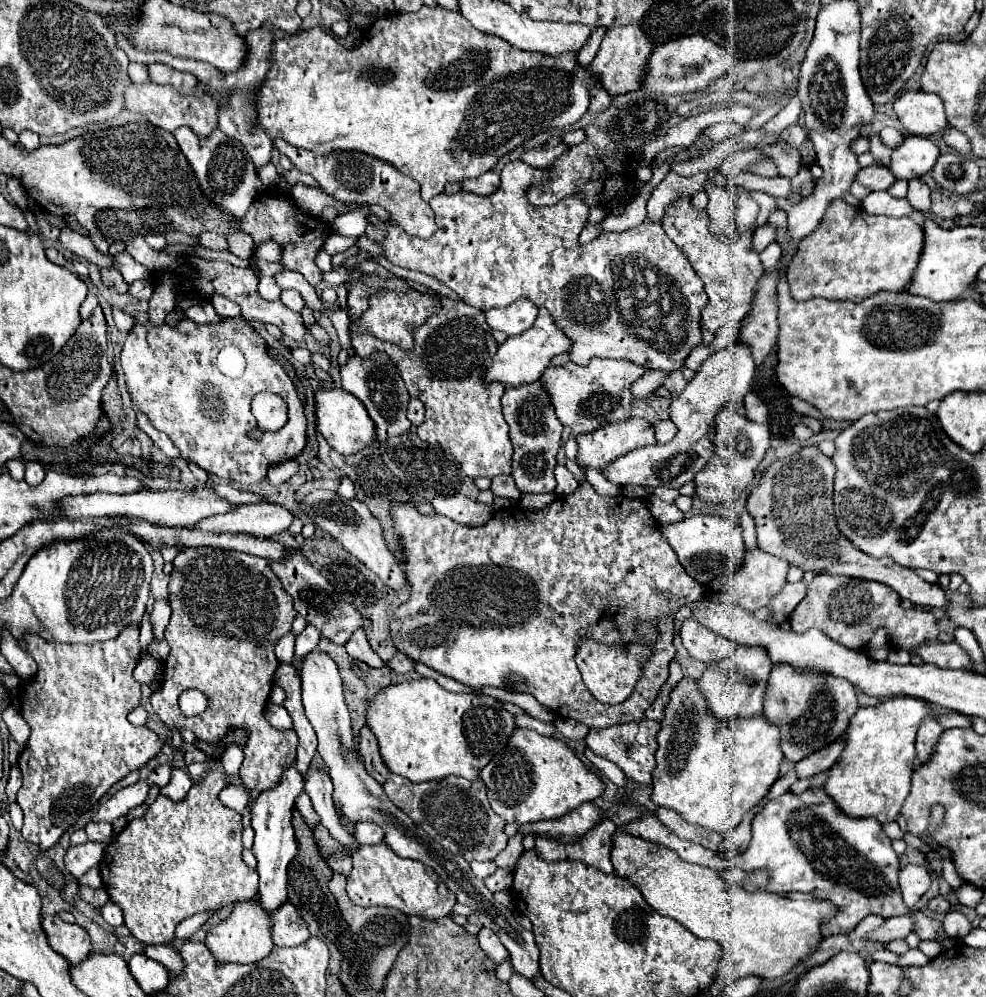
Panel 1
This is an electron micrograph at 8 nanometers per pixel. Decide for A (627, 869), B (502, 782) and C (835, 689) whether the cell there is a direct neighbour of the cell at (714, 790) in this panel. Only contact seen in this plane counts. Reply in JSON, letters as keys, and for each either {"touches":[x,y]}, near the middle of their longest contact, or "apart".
{"A":"apart","B":"apart","C":{"touches":[779,734]}}

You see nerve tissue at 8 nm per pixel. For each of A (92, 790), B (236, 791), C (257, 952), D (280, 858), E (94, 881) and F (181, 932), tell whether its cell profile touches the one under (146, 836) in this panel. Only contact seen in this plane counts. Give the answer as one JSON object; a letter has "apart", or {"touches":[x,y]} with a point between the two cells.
{"A":"apart","B":{"touches":[225,804]},"C":{"touches":[244,899]},"D":{"touches":[257,882]},"E":{"touches":[101,876]},"F":{"touches":[189,916]}}

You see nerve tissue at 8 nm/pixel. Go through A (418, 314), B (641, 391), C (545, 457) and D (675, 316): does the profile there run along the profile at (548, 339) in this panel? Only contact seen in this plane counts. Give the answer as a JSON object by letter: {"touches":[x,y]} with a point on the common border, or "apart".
{"A":"apart","B":"apart","C":{"touches":[521,385]},"D":{"touches":[558,327]}}

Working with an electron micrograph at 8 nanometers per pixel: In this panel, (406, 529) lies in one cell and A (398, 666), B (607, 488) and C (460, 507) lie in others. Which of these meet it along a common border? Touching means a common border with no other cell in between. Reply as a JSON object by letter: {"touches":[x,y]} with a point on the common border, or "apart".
{"A":{"touches":[406,655]},"B":{"touches":[599,493]},"C":{"touches":[464,524]}}

